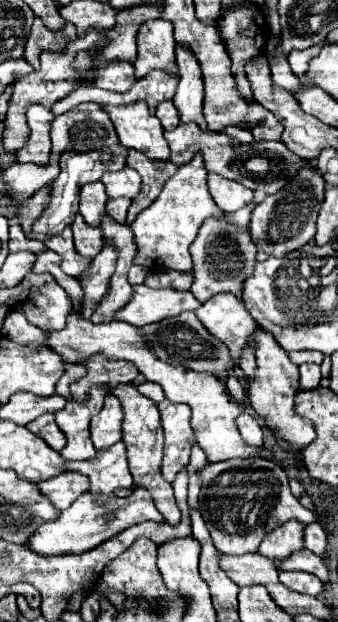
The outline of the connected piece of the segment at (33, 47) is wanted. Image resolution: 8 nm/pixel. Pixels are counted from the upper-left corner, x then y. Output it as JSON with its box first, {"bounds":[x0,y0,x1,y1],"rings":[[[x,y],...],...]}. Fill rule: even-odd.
{"bounds":[24,19,76,67],"rings":[[[34,19],[34,25],[32,25],[32,33],[28,37],[28,43],[26,43],[26,49],[24,49],[24,59],[28,63],[32,63],[34,67],[38,67],[38,57],[42,51],[62,51],[62,47],[66,47],[66,43],[70,39],[76,39],[76,29],[72,23],[66,23],[62,27],[62,31],[50,31],[46,29],[46,25],[42,23],[42,19]]]}

